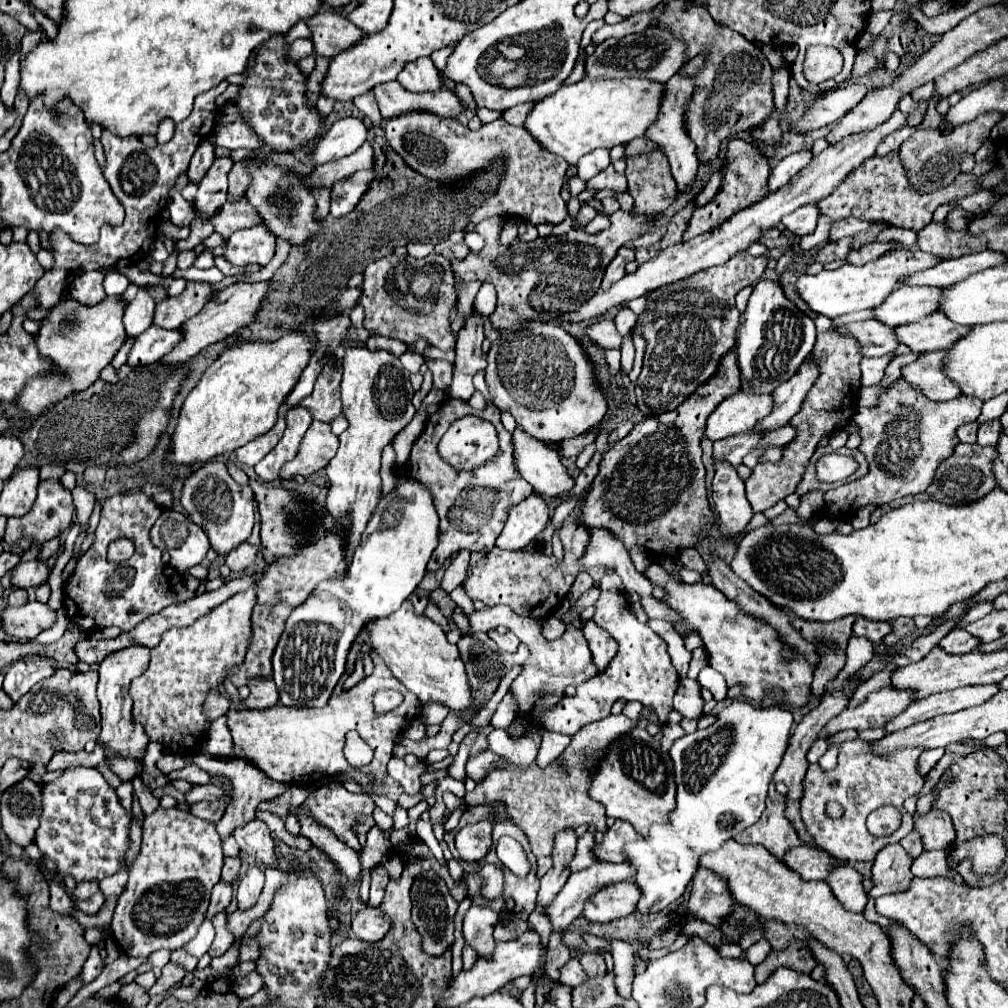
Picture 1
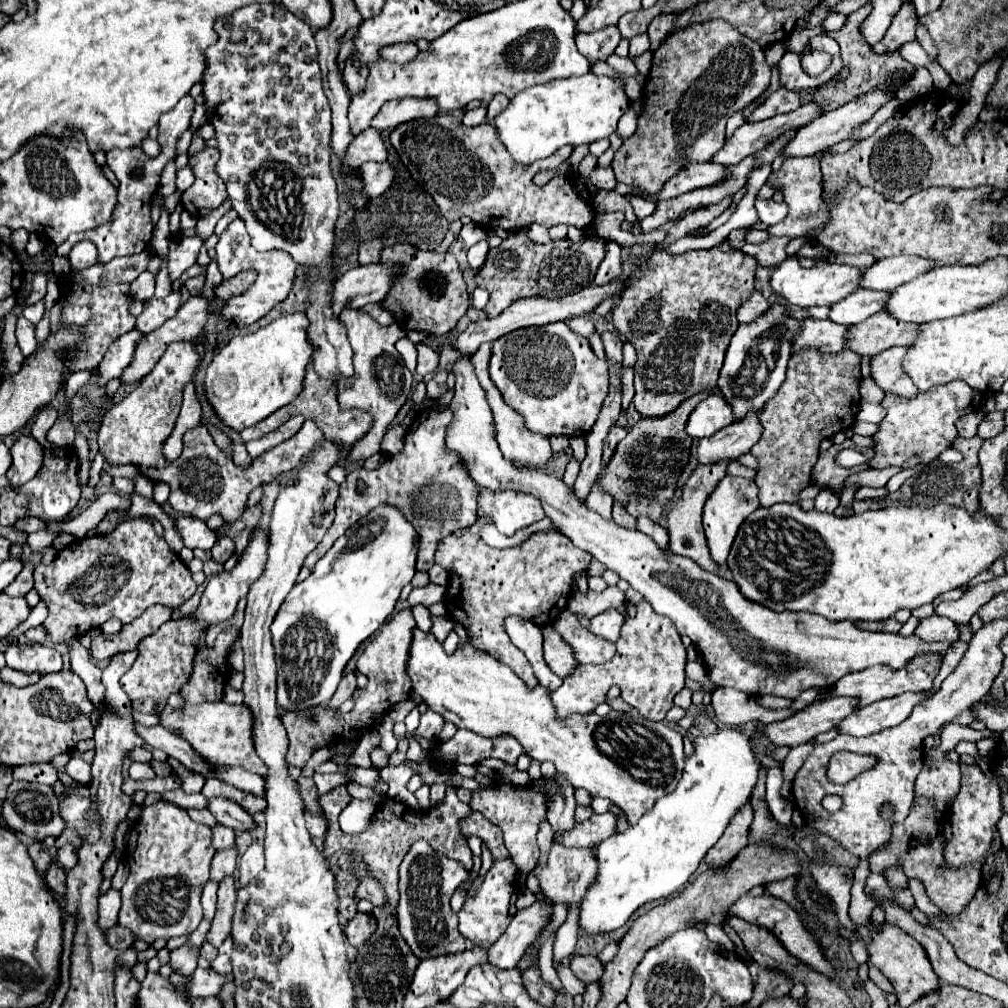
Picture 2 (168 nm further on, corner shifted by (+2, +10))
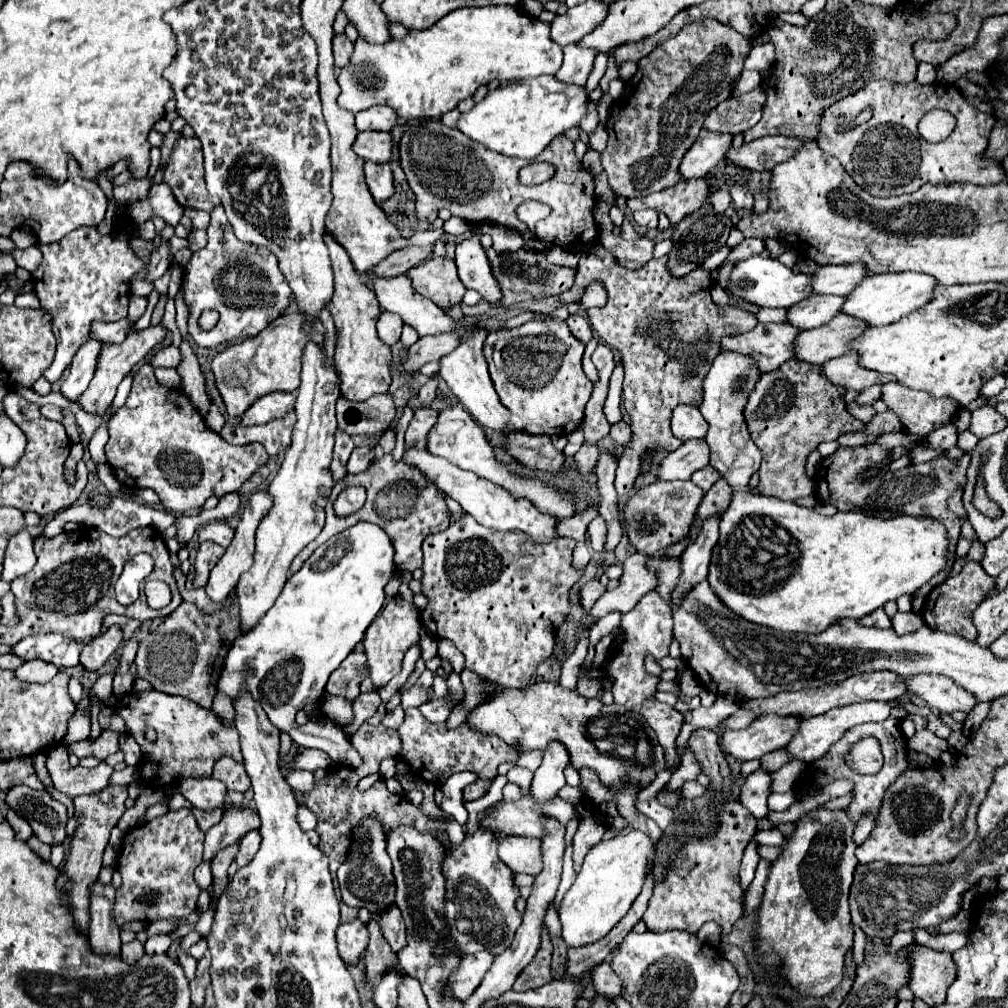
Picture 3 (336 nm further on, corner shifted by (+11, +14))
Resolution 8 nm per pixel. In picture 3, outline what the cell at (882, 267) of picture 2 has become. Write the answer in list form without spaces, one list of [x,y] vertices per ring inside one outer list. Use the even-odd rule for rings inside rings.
[[[840,264],[840,266],[822,266],[814,272],[812,288],[814,294],[838,294],[848,296],[864,276],[870,276],[870,272],[864,272],[862,264]]]

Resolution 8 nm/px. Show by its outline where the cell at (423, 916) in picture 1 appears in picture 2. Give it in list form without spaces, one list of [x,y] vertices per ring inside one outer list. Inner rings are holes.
[[[417,840],[411,844],[399,866],[399,904],[397,922],[403,940],[413,954],[421,960],[443,954],[459,954],[465,950],[465,938],[457,930],[457,916],[453,914],[449,900],[453,892],[467,880],[469,872],[463,864],[435,852],[429,842]]]

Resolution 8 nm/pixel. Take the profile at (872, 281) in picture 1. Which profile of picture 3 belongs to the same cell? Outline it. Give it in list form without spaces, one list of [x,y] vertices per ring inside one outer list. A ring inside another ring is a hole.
[[[752,256],[748,260],[738,262],[730,276],[730,284],[726,286],[726,292],[732,296],[740,296],[762,308],[788,308],[792,304],[800,304],[800,300],[806,300],[806,296],[814,294],[812,288],[808,288],[806,272],[796,274],[792,272],[792,268],[784,266],[782,262],[762,256]]]

